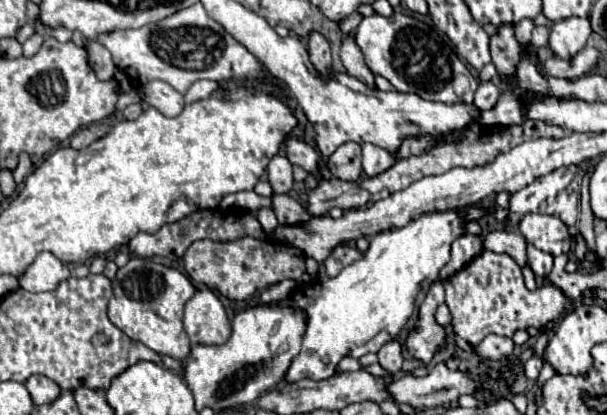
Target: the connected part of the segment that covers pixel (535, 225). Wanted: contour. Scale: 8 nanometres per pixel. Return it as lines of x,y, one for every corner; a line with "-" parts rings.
529,213
519,221
519,231
527,239
527,243
533,243
537,249
551,253
553,257
569,253
571,249
569,229
555,215

